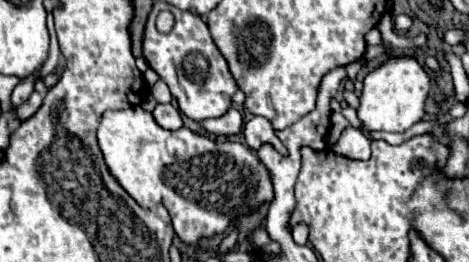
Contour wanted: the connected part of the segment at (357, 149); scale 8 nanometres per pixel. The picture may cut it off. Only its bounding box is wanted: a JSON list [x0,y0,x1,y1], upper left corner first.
[332,126,370,160]

